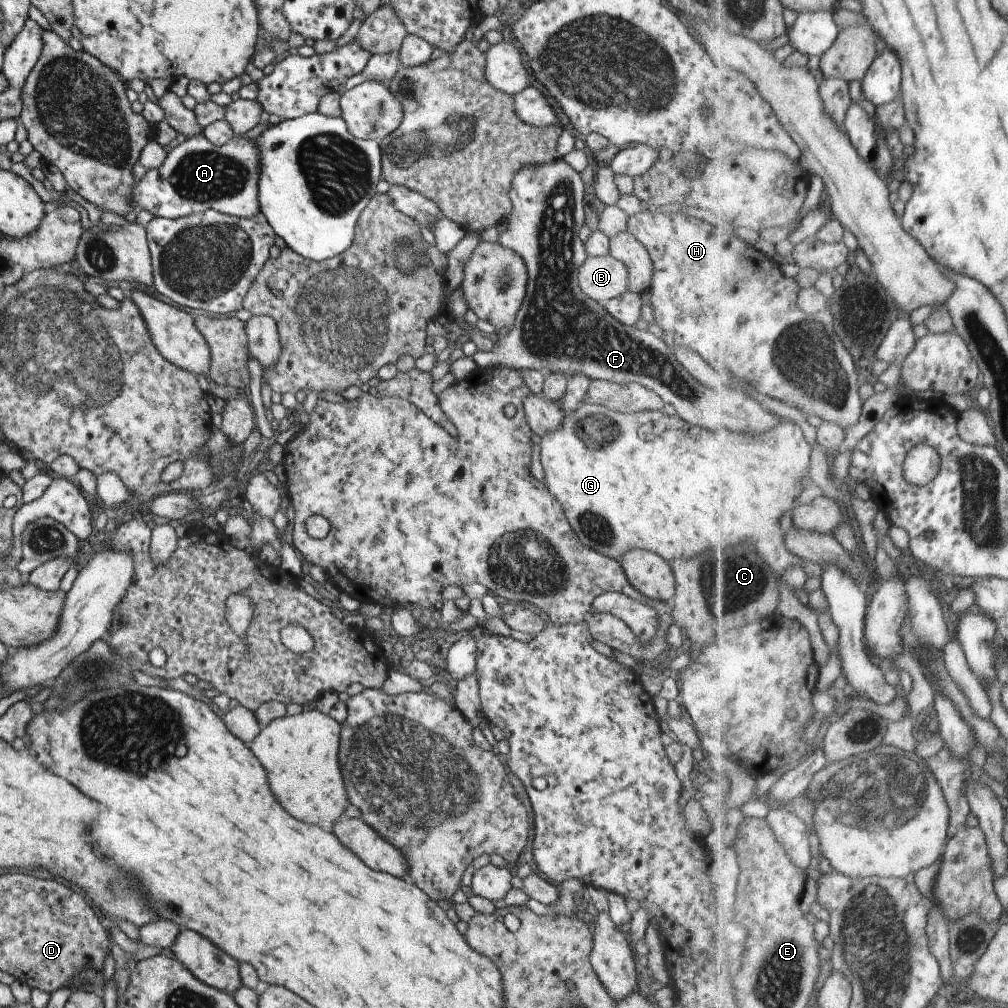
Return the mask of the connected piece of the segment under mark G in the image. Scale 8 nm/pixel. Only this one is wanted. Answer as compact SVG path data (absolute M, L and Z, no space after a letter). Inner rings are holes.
M583 402L575 412L571 412L571 414L562 414L563 420L561 420L561 426L557 428L557 430L553 430L553 432L547 432L547 434L543 434L541 436L541 440L539 440L539 446L540 446L540 464L543 468L543 482L545 482L545 488L549 490L549 494L555 498L555 500L559 503L559 506L561 506L563 510L563 514L565 518L567 519L567 522L569 523L569 526L571 527L571 530L575 533L575 536L579 539L579 542L583 546L586 546L587 548L591 548L591 550L595 550L595 552L599 552L599 554L603 554L603 556L607 556L607 558L611 558L611 560L616 560L618 563L621 560L621 556L625 554L625 550L629 550L629 548L645 548L647 551L650 551L651 553L657 554L663 561L665 561L670 566L670 562L674 561L675 558L691 558L691 556L695 556L695 554L699 554L699 552L703 552L703 550L707 550L707 548L713 548L713 546L733 546L733 544L739 544L739 542L743 543L749 543L754 550L772 567L772 570L776 573L778 576L779 582L781 580L779 579L779 576L782 572L785 572L789 566L794 566L800 571L800 564L801 564L801 558L799 556L794 556L786 546L785 538L783 535L783 528L781 528L781 516L785 514L786 512L793 513L793 510L798 506L797 503L795 503L795 500L797 500L797 496L803 492L803 490L806 489L806 487L809 485L809 462L811 462L811 452L813 452L813 448L811 446L811 442L807 442L807 438L803 438L801 429L798 425L798 423L793 422L786 422L783 421L779 424L776 428L773 428L773 430L769 430L768 433L765 433L765 435L751 435L749 433L735 433L734 431L729 430L717 430L715 432L707 432L707 430L701 430L701 428L697 428L697 426L689 426L687 422L683 422L681 418L677 418L677 416L665 416L665 414L661 414L661 412L637 412L637 414L613 414L611 418L607 416L607 410L605 408L599 408L599 406L593 406L593 404L588 402ZM615 426L617 426L617 430L619 430L619 434L615 436ZM615 436L615 440L611 442L611 444L607 444L611 438Z

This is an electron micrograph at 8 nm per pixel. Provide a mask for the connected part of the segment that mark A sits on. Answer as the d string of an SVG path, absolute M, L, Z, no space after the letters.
M201 133L187 137L184 142L167 152L158 168L147 169L140 180L135 180L128 196L130 208L134 212L145 210L153 217L165 219L177 219L208 209L234 218L249 219L256 216L260 212L258 202L260 163L258 145L254 140L245 140L241 135L234 135L225 145L213 145Z

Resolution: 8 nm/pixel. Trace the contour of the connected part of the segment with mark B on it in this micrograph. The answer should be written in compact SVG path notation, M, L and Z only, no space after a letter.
M587 255L576 278L581 293L601 306L626 291L626 268L610 255Z

